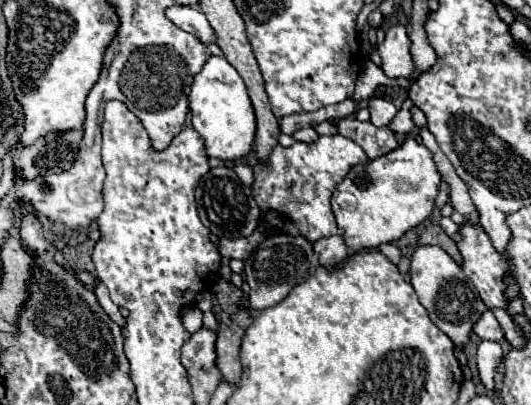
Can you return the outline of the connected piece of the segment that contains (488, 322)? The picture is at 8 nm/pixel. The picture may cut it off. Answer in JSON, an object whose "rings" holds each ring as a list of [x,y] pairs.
{"rings":[[[484,311],[480,315],[480,319],[476,321],[476,325],[474,325],[472,331],[480,339],[490,339],[490,341],[502,341],[504,339],[504,331],[498,325],[498,321],[496,321],[496,317],[494,317],[492,311]]]}

